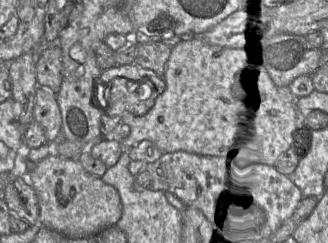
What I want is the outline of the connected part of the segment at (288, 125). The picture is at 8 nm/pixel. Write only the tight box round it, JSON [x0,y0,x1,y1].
[120,36,303,168]

